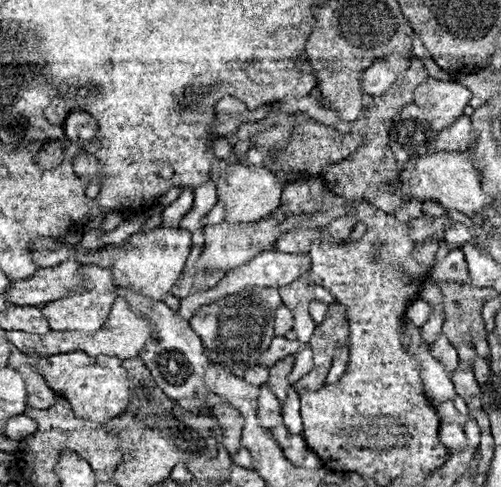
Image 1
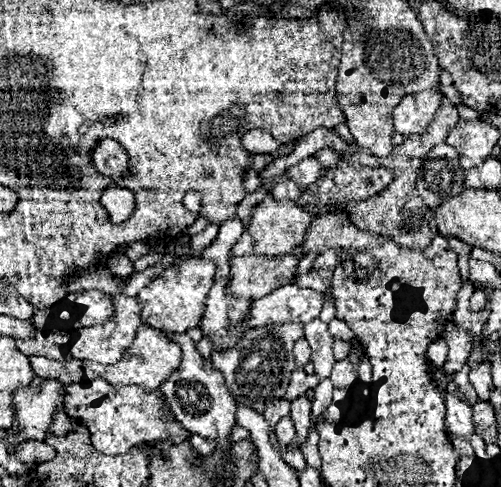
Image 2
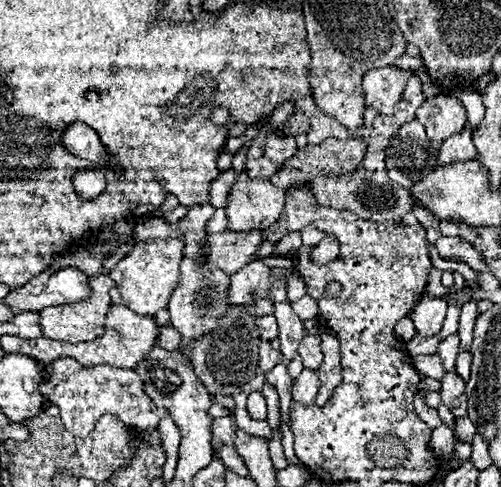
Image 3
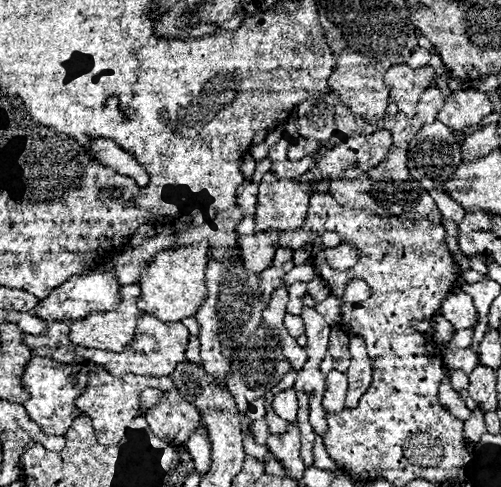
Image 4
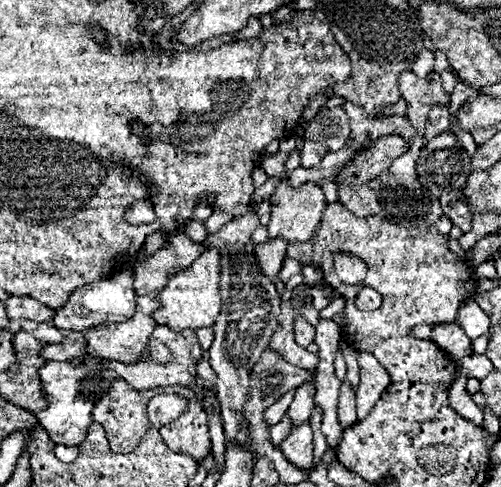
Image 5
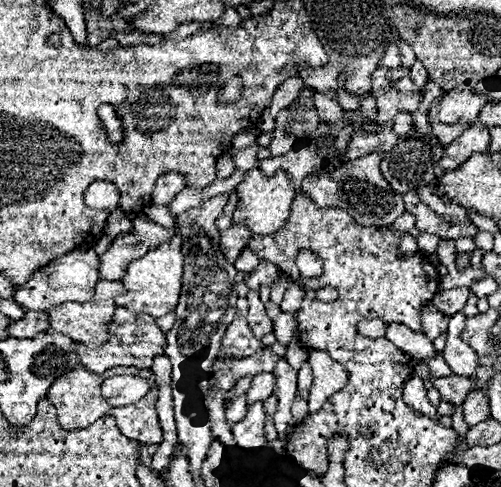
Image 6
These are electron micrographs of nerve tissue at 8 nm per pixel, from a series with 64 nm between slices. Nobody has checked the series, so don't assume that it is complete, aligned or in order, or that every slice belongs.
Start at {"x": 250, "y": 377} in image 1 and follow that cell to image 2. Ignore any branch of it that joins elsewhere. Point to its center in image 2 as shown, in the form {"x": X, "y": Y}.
{"x": 280, "y": 410}

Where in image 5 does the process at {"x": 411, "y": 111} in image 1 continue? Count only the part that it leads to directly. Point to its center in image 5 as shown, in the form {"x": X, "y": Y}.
{"x": 444, "y": 167}

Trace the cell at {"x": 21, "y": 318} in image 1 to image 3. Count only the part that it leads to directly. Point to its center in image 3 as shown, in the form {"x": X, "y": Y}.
{"x": 26, "y": 326}

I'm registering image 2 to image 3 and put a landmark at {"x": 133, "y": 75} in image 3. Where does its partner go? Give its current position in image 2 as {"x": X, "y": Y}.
{"x": 166, "y": 96}

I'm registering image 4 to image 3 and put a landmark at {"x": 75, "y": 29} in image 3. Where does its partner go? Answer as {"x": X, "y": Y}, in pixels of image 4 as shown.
{"x": 92, "y": 37}

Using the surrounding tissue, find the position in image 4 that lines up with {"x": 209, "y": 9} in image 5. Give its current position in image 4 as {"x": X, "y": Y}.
{"x": 200, "y": 0}

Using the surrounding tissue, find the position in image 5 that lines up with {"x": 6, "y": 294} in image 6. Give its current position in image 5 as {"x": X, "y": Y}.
{"x": 48, "y": 318}

